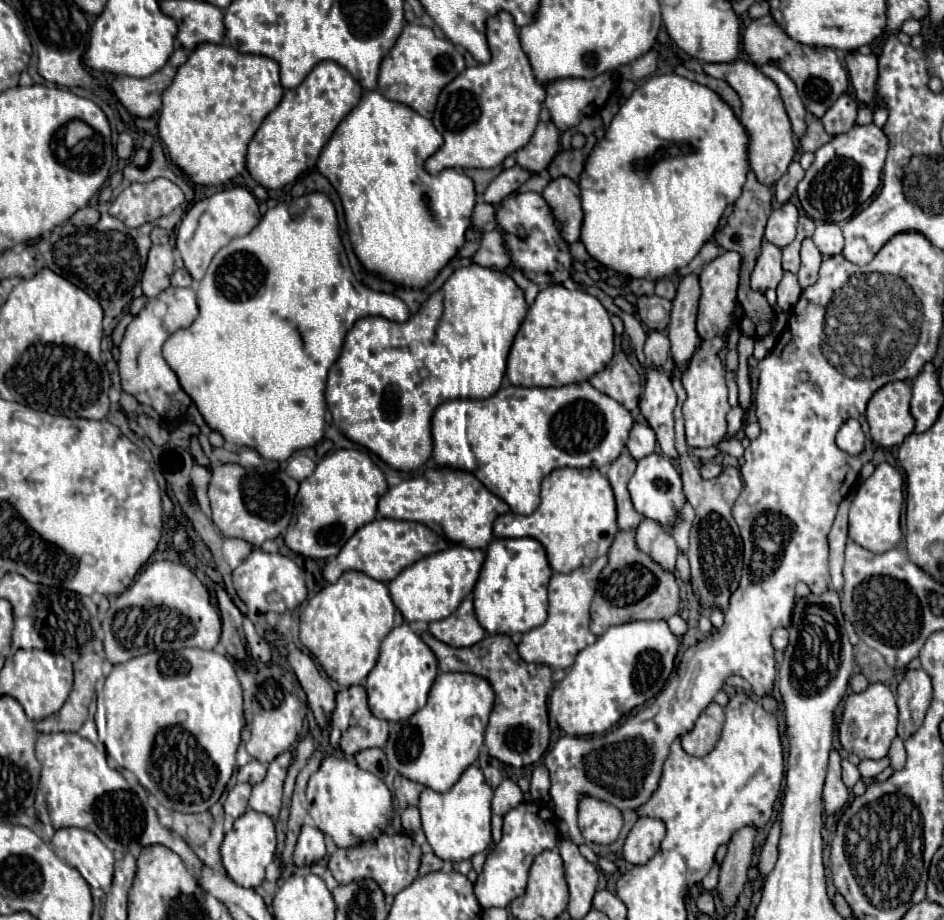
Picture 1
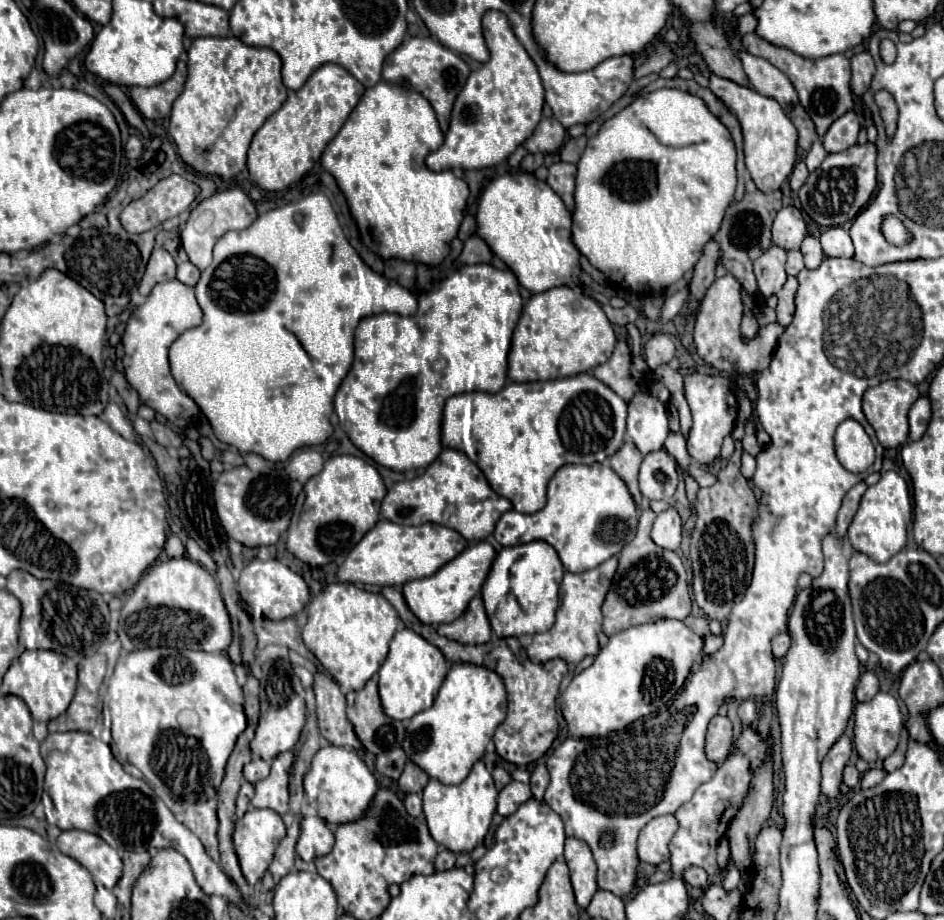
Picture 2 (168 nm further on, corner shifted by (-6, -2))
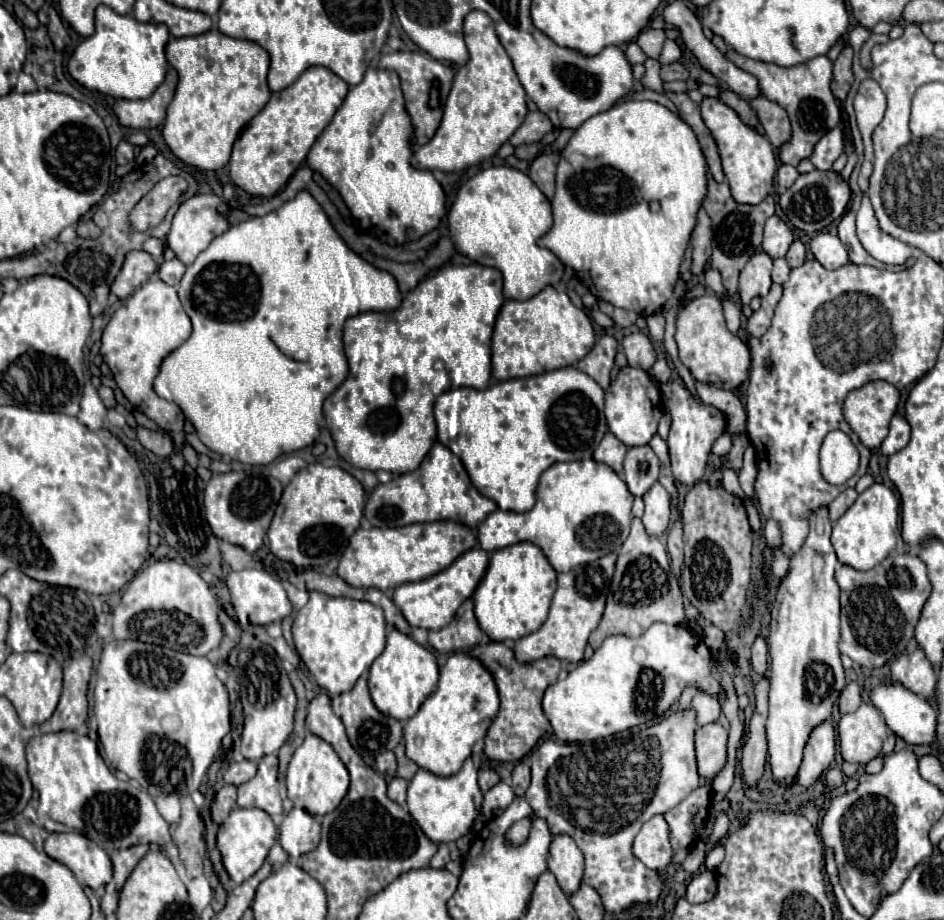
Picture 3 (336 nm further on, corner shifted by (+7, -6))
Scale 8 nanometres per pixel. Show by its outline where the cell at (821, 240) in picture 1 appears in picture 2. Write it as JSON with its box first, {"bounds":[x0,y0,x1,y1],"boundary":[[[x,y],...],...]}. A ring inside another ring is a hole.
{"bounds":[821,227,853,257],"boundary":[[[829,227],[821,233],[821,247],[827,257],[853,257],[853,241],[843,227]]]}

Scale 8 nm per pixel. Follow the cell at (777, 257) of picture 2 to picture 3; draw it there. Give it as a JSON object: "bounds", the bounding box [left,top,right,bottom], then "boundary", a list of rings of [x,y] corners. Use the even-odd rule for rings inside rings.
{"bounds":[738,251,772,305],"boundary":[[[764,251],[754,253],[746,267],[740,271],[740,283],[738,283],[738,293],[742,305],[748,305],[750,299],[754,297],[764,297],[772,285],[770,281],[770,271],[772,271],[772,259]]]}

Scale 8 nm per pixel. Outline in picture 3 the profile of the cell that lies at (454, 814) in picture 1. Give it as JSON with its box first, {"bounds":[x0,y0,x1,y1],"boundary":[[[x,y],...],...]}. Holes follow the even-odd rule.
{"bounds":[408,759,482,843],"boundary":[[[466,759],[460,773],[438,777],[426,769],[418,769],[408,785],[408,811],[420,825],[424,835],[434,843],[452,843],[466,835],[482,809],[482,791],[478,787],[478,771],[472,759]]]}

